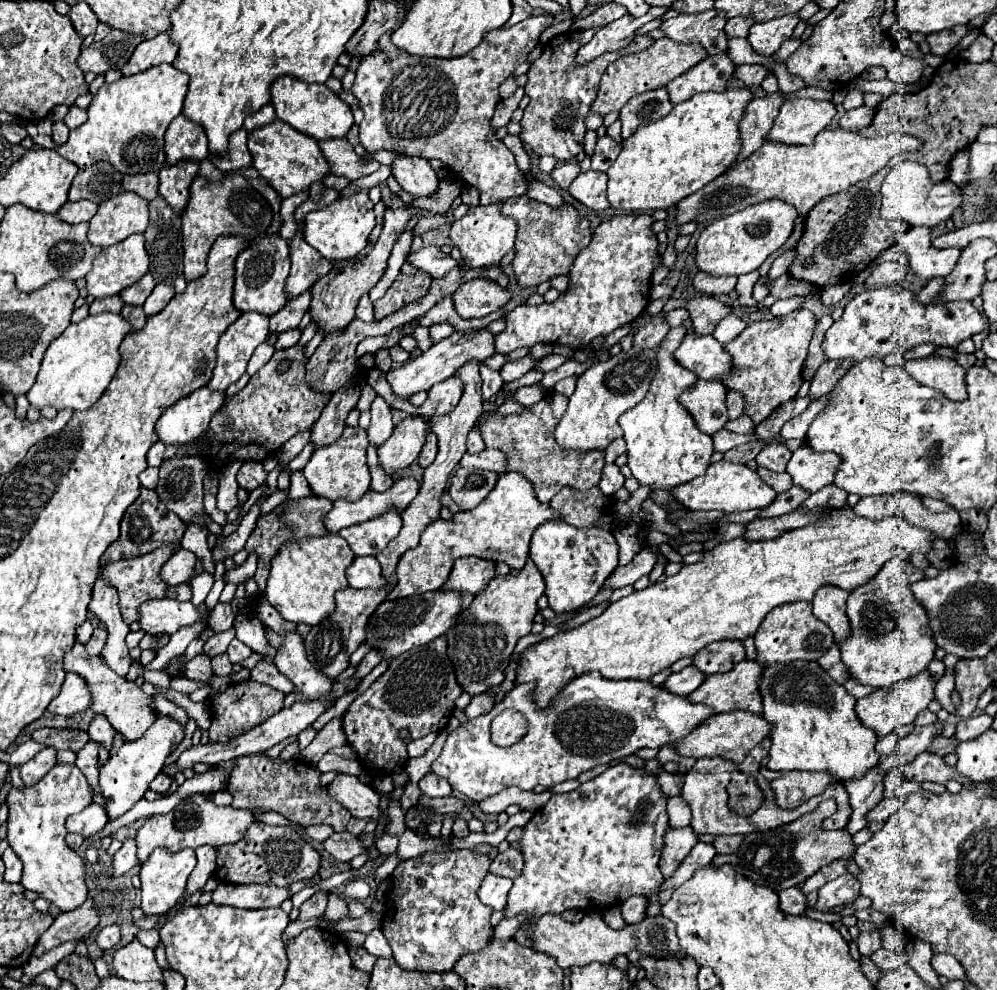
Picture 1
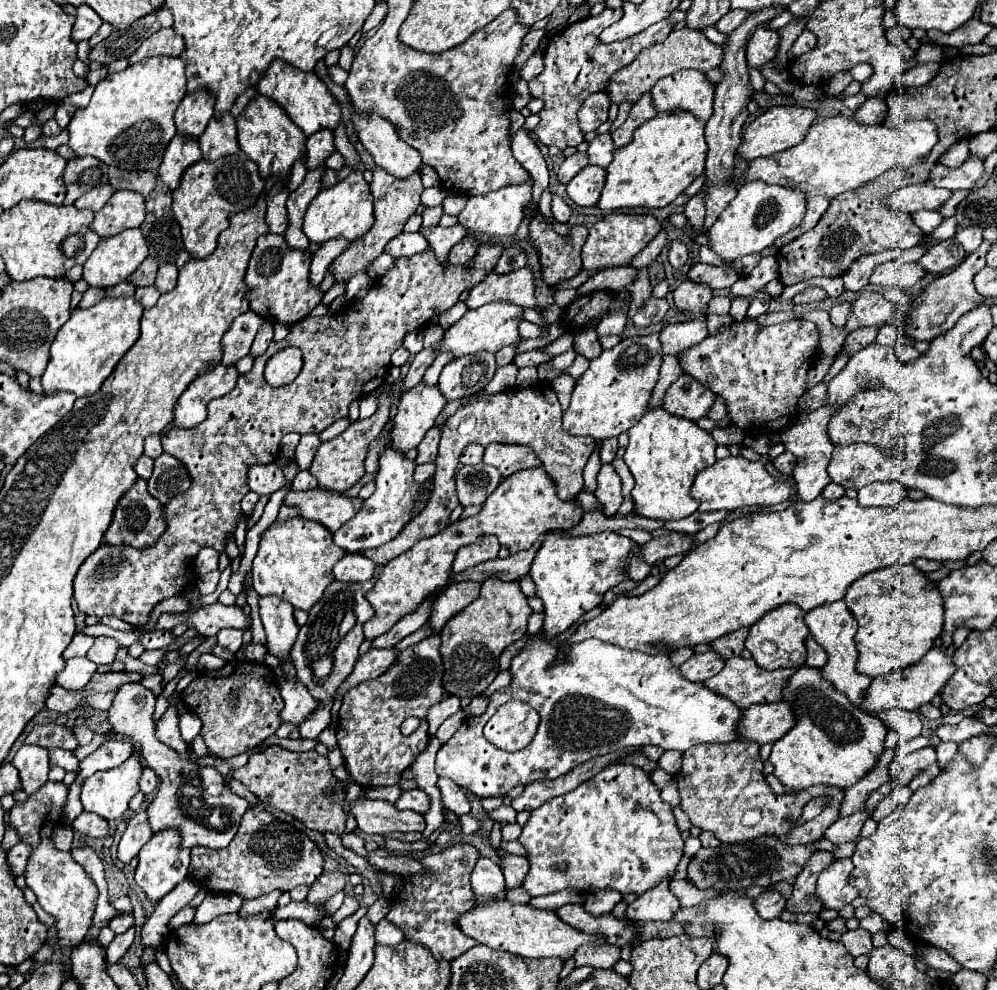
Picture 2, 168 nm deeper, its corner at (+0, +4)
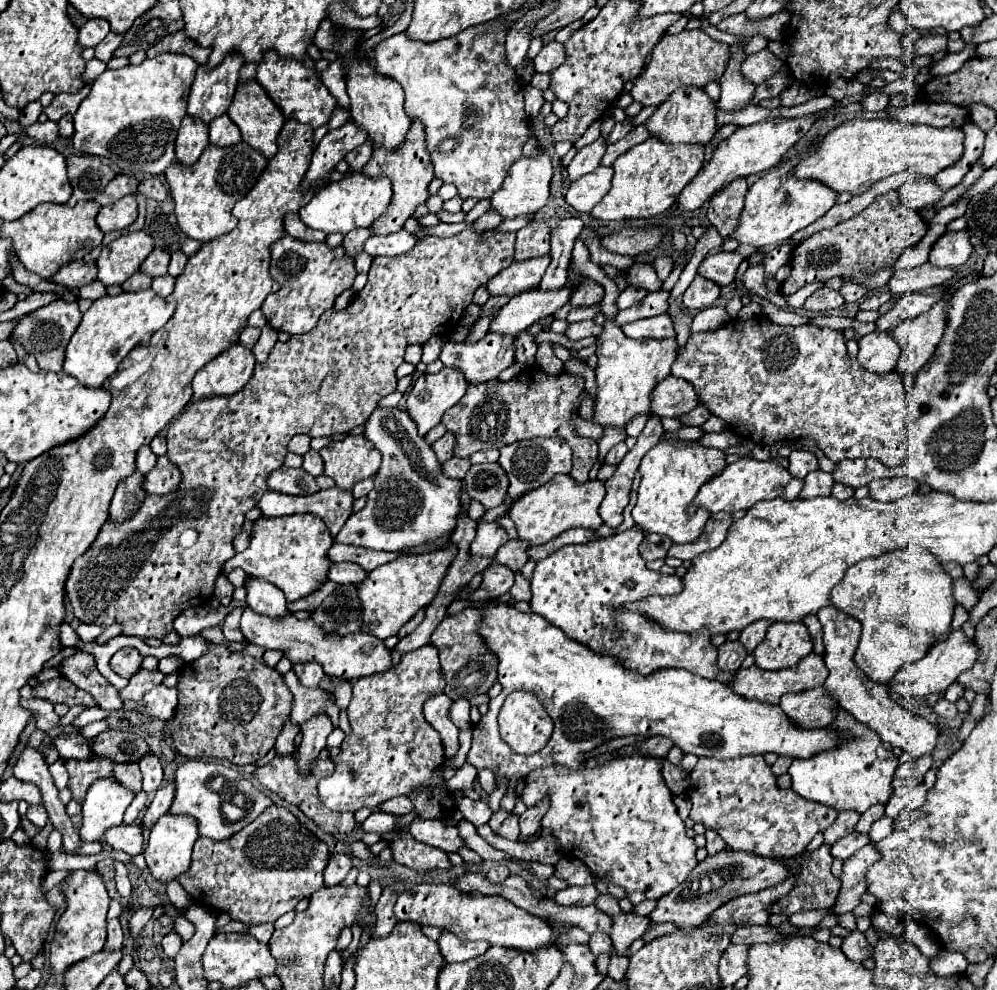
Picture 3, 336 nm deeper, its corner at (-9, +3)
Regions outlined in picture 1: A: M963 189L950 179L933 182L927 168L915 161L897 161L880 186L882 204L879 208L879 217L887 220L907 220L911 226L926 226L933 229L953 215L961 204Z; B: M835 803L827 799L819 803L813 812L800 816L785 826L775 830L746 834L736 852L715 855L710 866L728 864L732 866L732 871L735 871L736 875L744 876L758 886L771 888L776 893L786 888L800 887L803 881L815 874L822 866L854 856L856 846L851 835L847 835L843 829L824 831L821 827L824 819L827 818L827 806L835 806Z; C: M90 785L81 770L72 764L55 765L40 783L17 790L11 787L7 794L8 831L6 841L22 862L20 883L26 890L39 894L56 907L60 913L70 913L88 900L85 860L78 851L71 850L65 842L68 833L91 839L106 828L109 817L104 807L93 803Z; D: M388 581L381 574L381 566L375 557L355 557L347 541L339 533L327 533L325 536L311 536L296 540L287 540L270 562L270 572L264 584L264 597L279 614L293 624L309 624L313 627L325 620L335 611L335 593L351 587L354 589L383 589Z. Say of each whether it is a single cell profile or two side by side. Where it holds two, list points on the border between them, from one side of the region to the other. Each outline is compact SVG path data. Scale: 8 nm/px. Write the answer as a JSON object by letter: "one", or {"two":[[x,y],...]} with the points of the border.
{"A":"one","B":"one","C":{"two":[[92,803],[72,814],[65,821],[65,829],[68,832]]},"D":{"two":[[355,557],[344,572],[348,586]]}}

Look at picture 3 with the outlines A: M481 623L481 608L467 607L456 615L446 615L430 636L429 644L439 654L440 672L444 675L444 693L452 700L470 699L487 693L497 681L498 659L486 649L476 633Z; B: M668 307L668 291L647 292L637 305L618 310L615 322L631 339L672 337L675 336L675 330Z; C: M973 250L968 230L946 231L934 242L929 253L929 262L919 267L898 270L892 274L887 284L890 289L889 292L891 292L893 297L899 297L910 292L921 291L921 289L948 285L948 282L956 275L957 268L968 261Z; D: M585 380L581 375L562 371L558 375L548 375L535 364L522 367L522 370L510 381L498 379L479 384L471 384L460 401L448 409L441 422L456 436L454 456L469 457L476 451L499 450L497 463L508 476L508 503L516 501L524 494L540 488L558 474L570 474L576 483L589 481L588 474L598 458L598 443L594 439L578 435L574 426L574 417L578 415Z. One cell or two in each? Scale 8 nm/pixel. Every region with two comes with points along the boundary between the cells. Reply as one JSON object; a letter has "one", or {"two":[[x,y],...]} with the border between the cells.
{"A":"one","B":{"two":[[667,312],[632,320],[621,326]]},"C":{"two":[[929,262],[936,266],[956,268]]},"D":{"two":[[498,449],[510,442],[526,438],[558,436],[572,449],[572,465],[569,473]]}}

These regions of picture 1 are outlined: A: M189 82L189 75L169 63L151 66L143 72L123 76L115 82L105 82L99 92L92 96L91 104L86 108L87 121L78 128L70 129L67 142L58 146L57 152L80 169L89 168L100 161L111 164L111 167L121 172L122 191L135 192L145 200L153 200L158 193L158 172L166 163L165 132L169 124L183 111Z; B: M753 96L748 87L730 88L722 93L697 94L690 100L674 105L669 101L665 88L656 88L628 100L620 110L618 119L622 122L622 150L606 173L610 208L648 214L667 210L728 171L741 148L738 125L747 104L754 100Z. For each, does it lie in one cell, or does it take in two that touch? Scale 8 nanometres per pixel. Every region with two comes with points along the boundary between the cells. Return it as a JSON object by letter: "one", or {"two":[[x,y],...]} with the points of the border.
{"A":{"two":[[157,173],[155,171],[147,171],[145,173],[122,175]]},"B":{"two":[[673,104],[665,115],[655,121],[641,123],[631,135],[622,141]]}}

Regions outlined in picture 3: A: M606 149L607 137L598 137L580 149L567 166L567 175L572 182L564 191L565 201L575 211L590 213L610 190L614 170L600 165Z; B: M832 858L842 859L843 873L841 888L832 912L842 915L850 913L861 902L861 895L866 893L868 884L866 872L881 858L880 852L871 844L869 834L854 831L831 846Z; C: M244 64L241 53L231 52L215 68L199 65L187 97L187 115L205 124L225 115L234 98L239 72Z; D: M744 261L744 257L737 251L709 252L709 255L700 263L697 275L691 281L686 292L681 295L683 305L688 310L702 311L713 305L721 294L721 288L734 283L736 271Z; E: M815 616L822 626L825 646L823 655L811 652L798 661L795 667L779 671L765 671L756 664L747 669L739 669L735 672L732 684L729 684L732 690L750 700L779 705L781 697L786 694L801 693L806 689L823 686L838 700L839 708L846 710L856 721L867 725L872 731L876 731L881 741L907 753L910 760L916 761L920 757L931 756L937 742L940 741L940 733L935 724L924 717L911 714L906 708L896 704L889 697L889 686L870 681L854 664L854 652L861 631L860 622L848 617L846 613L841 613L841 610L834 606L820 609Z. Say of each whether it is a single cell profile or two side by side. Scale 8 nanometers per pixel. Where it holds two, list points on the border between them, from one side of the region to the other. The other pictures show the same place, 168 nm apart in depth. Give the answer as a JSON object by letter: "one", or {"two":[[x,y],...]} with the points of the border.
{"A":{"two":[[600,165],[586,173],[572,181]]},"B":{"two":[[870,844],[865,844],[844,861]]},"C":"one","D":{"two":[[697,274],[709,278],[720,288]]},"E":{"two":[[823,655],[822,658],[828,670],[823,685]]}}

